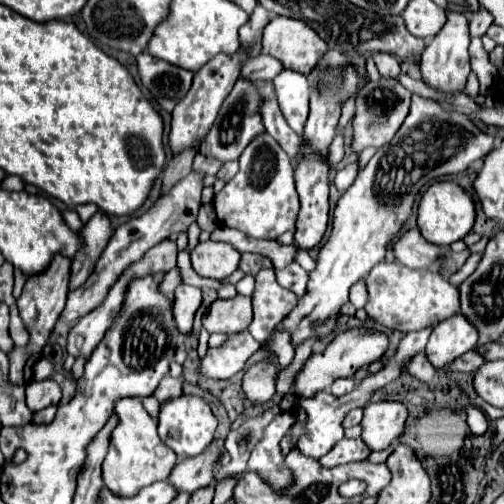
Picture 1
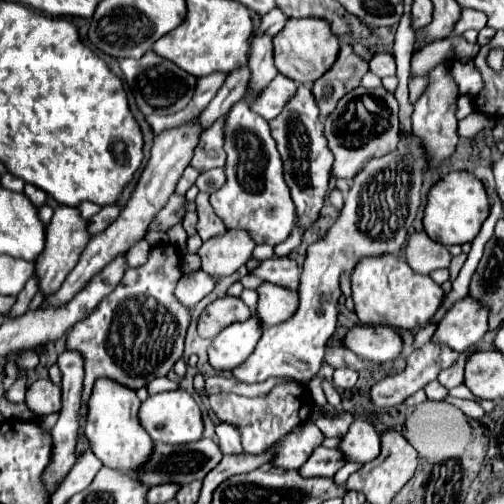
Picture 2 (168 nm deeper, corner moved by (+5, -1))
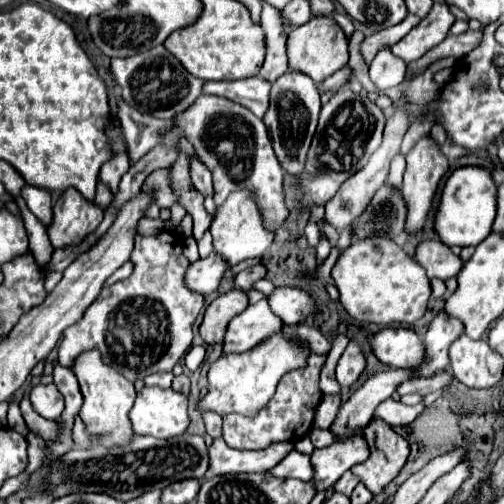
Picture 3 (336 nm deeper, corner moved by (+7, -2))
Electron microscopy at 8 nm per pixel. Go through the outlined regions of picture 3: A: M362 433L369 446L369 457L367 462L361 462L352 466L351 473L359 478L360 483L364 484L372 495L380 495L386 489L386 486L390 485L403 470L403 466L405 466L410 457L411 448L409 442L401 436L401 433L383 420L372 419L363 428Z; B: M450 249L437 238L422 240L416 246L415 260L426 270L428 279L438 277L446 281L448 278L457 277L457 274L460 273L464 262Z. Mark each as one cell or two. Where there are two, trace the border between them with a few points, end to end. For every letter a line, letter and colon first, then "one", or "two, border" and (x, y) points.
A: one
B: one

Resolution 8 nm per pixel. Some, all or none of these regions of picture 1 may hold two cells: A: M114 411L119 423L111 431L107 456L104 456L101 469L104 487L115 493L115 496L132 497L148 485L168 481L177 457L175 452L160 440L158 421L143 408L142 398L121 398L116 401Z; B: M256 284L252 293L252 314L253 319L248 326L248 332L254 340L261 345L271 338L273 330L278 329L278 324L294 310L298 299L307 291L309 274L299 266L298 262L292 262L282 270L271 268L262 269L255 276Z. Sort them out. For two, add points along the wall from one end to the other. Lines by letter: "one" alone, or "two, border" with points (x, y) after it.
A: one
B: two, border (275, 269), (275, 279), (299, 297)

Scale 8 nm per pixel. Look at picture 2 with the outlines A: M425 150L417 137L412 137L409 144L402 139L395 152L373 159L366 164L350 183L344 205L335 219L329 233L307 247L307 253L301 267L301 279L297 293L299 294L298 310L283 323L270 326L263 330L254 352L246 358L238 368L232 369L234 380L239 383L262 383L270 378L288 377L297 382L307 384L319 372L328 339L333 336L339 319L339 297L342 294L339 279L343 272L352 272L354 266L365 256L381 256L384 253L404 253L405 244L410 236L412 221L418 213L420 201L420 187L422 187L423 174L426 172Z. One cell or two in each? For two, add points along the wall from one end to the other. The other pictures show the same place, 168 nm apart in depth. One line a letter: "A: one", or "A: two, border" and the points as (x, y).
A: one

